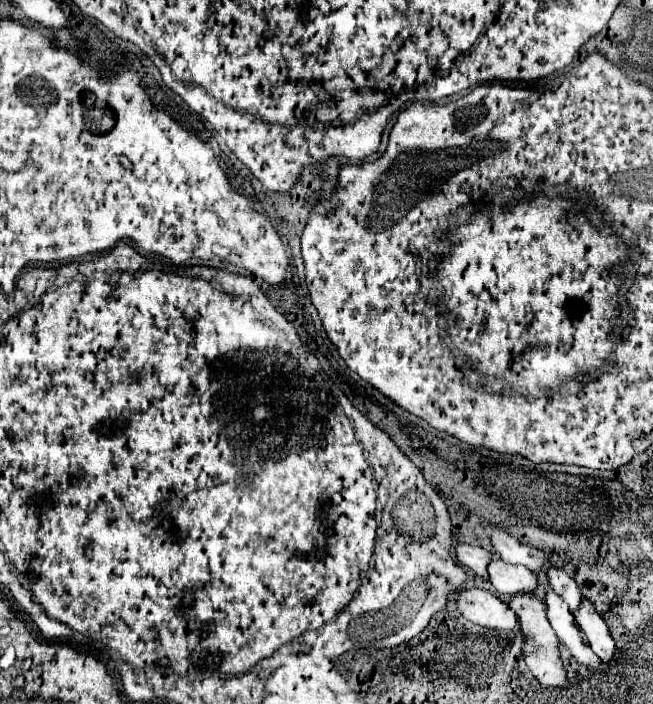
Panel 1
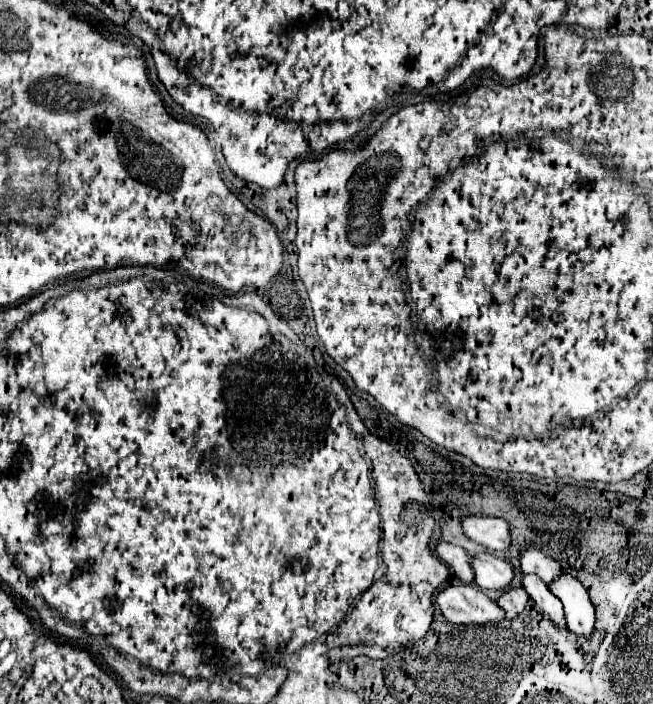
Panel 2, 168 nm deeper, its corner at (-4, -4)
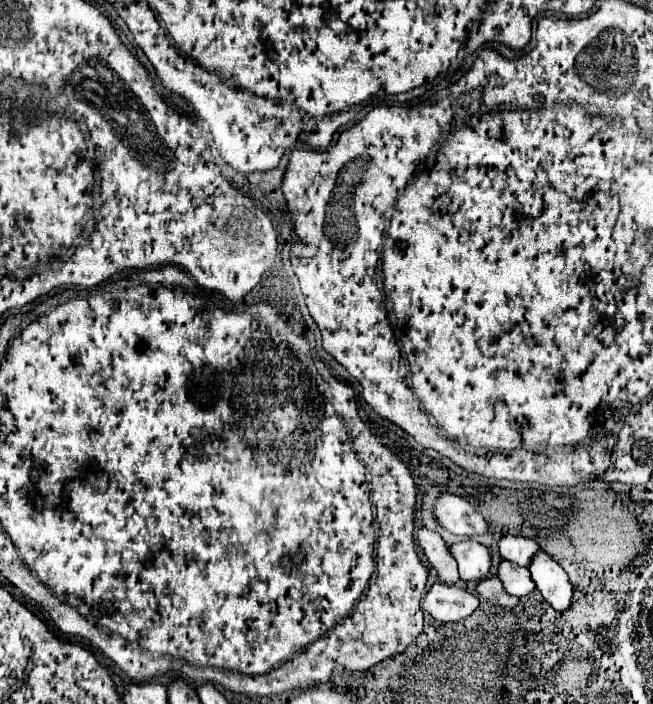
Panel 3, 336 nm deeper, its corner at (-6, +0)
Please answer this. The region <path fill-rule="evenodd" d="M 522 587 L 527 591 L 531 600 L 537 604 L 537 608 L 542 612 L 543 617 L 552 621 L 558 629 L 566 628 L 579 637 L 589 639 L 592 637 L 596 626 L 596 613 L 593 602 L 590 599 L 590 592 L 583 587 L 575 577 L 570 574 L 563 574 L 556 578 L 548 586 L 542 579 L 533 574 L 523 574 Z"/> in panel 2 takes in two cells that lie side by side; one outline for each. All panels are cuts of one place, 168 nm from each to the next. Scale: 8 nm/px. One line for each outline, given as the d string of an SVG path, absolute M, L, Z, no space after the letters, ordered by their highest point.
M523 574L521 581L523 590L527 591L531 600L537 604L543 617L552 621L552 624L555 624L558 629L567 629L563 605L558 597L551 593L548 585L540 577L533 574Z
M570 574L556 578L548 588L563 605L567 629L579 637L591 638L595 631L596 613L590 592Z

